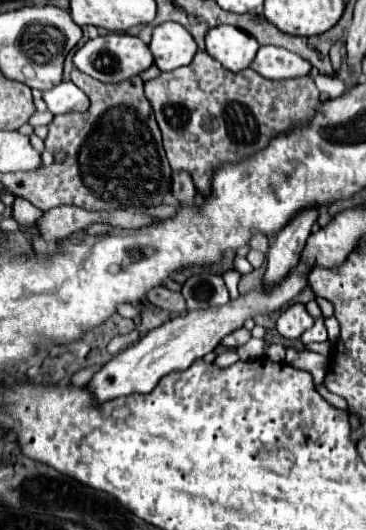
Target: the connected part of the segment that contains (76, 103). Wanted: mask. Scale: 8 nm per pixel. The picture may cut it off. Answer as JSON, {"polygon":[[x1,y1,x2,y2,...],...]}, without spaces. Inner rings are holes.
{"polygon":[[63,81,59,85,55,85,53,89,45,91,43,93,43,99,47,103,47,109,53,113,53,115,59,115,59,113,73,113,73,111,87,111,89,107,89,99,87,95,71,81]]}

